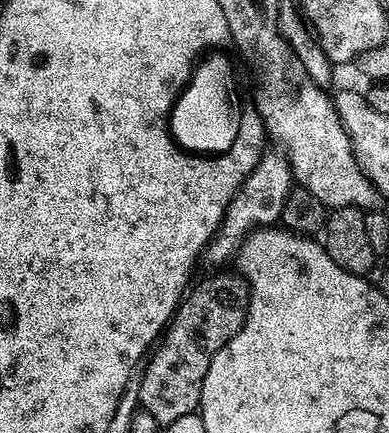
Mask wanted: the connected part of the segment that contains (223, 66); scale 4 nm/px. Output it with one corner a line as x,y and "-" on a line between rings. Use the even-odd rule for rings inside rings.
220,52
205,55
194,67
190,81
187,82
182,94
174,102
173,111
170,113
170,134
174,141
190,153
213,156
227,151
236,140
236,133
241,130
241,107
238,106
236,96
236,80
231,62

